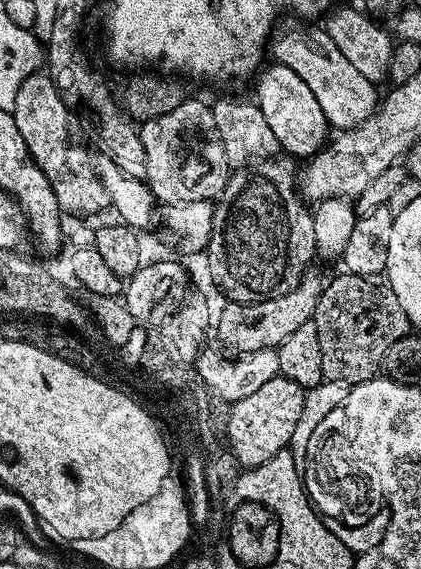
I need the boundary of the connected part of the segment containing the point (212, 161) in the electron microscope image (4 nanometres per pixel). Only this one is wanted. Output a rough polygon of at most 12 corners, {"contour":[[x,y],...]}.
{"contour":[[207,105],[143,123],[159,203],[212,202],[230,163]]}

